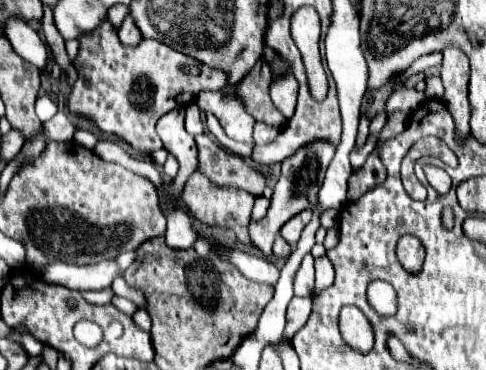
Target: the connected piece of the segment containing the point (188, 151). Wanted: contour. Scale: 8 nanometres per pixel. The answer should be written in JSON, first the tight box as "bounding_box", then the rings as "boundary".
{"bounding_box":[157,107,197,195],"boundary":[[[177,107],[169,113],[165,113],[157,121],[157,133],[163,141],[163,147],[169,149],[179,161],[179,173],[177,173],[177,177],[169,189],[171,195],[181,193],[189,175],[197,169],[197,147],[195,147],[193,137],[185,131],[183,121],[185,121],[185,109],[183,107]]]}

